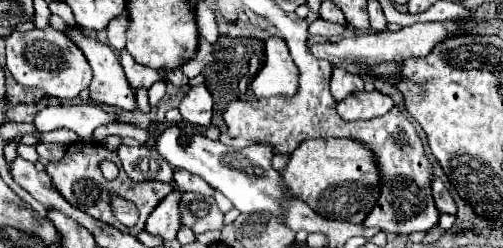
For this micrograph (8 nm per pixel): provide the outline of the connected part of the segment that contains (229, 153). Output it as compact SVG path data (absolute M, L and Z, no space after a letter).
M178 126L166 128L154 142L156 152L174 168L184 168L202 176L212 188L220 190L240 212L270 212L280 218L280 200L290 198L280 180L280 172L270 166L272 152L262 146L248 146L242 150L224 146L222 142L214 142L202 134L192 134L188 142L184 142L184 134Z

